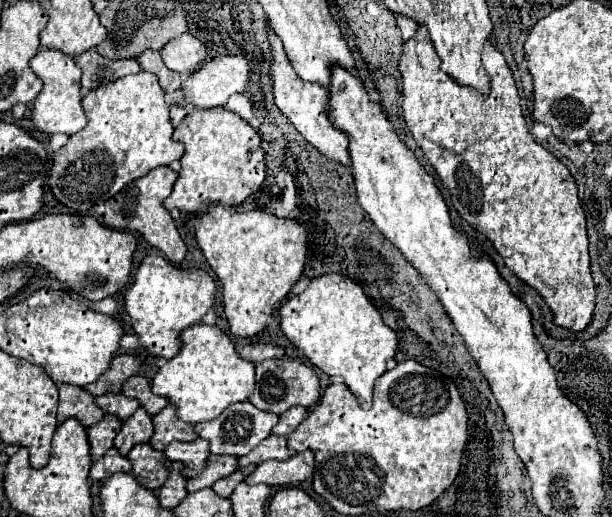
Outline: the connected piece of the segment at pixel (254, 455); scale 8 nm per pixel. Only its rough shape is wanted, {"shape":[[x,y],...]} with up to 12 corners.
{"shape":[[271,434],[239,466],[287,460],[287,438]]}

